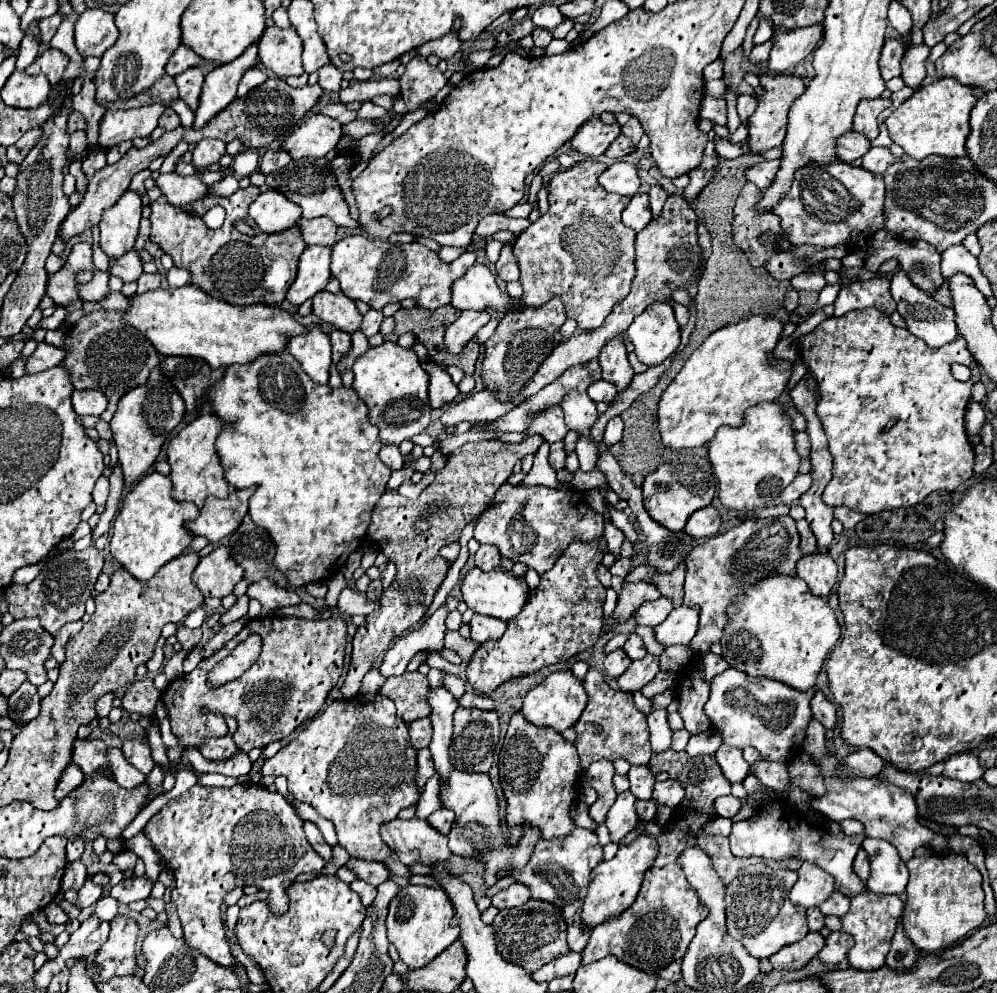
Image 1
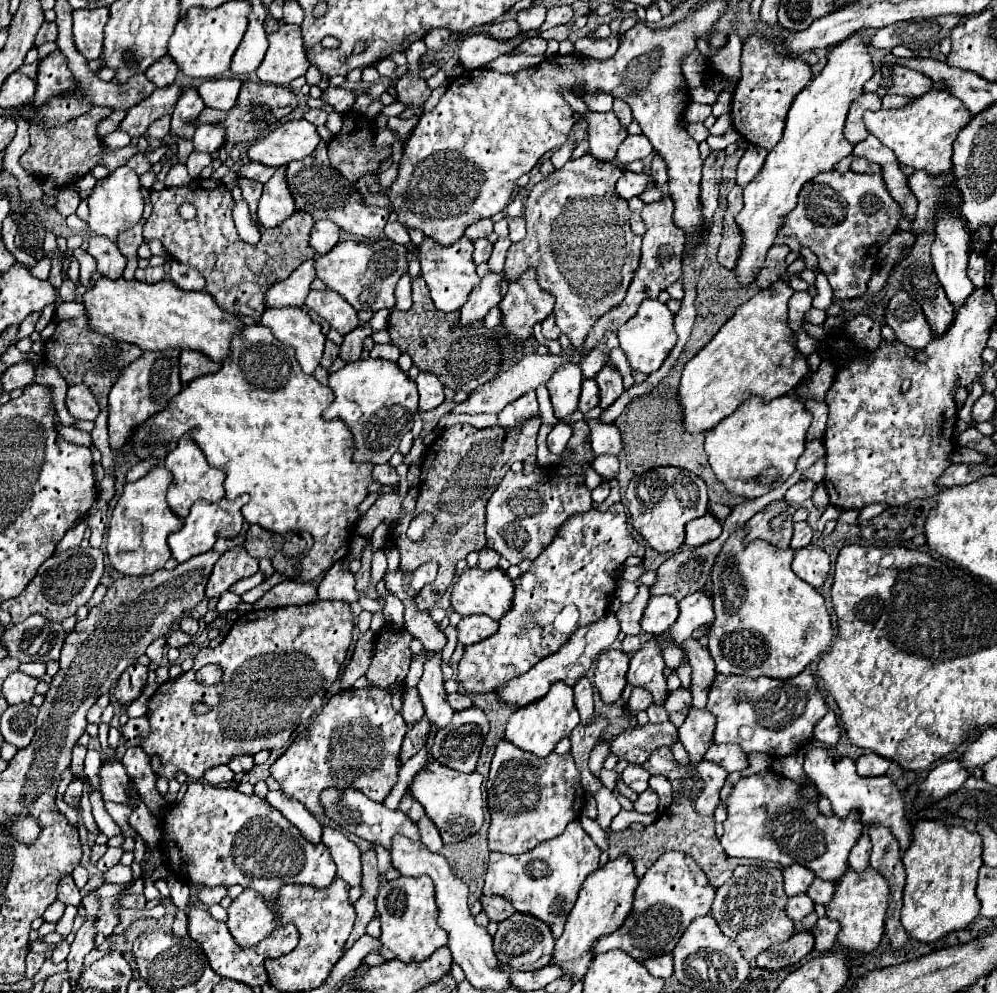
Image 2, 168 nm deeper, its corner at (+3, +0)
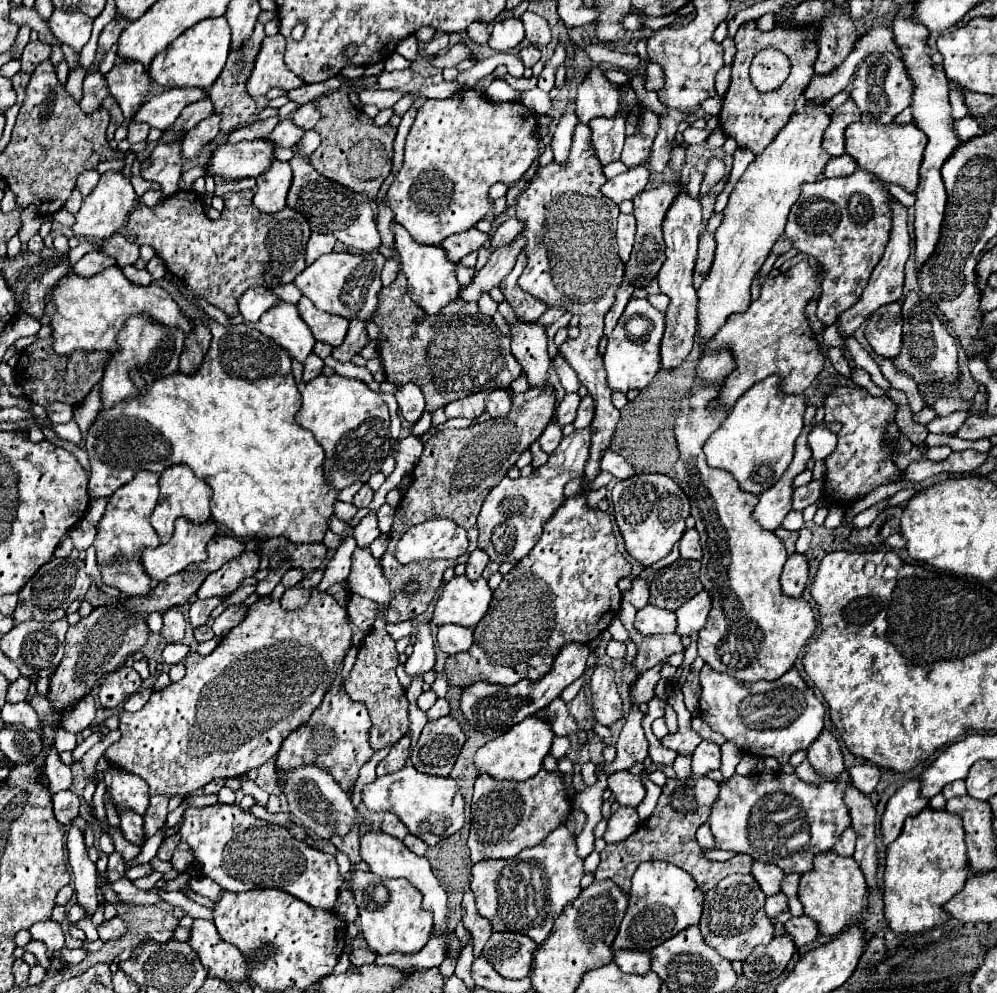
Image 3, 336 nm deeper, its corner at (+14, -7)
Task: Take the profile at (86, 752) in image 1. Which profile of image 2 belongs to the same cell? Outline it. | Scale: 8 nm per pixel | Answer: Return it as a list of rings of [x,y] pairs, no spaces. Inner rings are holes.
[[[117,756],[101,762],[99,786],[101,786],[103,800],[131,804],[135,808],[135,804],[129,802],[129,798],[127,798],[127,784],[129,784],[129,776],[125,772],[125,766],[117,760]]]

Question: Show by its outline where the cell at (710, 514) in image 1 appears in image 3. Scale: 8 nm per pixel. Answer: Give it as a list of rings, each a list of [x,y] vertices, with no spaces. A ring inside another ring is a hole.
[[[688,529],[688,531],[682,535],[678,547],[680,547],[680,555],[682,555],[684,559],[696,559],[696,561],[698,561],[698,559],[702,557],[700,539],[698,539],[698,531],[696,531],[696,529]]]

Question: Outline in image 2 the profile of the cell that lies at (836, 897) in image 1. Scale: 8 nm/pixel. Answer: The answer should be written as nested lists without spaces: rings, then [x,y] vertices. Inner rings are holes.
[[[815,878],[813,884],[809,886],[807,890],[807,896],[815,902],[815,904],[827,904],[833,900],[833,894],[835,894],[835,886],[831,882],[825,882],[821,878]]]

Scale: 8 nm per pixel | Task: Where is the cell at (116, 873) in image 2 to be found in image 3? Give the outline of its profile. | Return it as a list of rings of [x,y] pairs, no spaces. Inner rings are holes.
[[[114,851],[108,857],[108,879],[114,883],[124,877],[124,871],[126,871],[126,861],[122,859],[122,855],[118,851]]]

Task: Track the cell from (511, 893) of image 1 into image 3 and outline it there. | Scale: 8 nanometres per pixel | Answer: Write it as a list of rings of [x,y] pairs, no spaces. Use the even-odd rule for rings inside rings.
[[[466,889],[464,899],[462,899],[462,923],[472,933],[472,939],[474,939],[474,943],[472,943],[474,945],[474,957],[478,957],[482,953],[484,943],[492,935],[492,929],[490,929],[490,921],[478,915],[476,905],[474,905],[474,893],[470,889]]]

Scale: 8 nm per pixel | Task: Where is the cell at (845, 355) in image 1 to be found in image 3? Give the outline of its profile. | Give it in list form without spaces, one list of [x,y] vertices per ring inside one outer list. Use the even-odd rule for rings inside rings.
[[[840,387],[838,393],[832,393],[824,401],[824,421],[840,423],[842,431],[838,433],[838,447],[832,455],[826,457],[826,501],[834,505],[844,505],[854,499],[862,499],[872,489],[898,481],[902,473],[892,463],[892,449],[882,441],[884,431],[890,421],[894,421],[896,405],[888,397],[872,397],[866,389]]]

